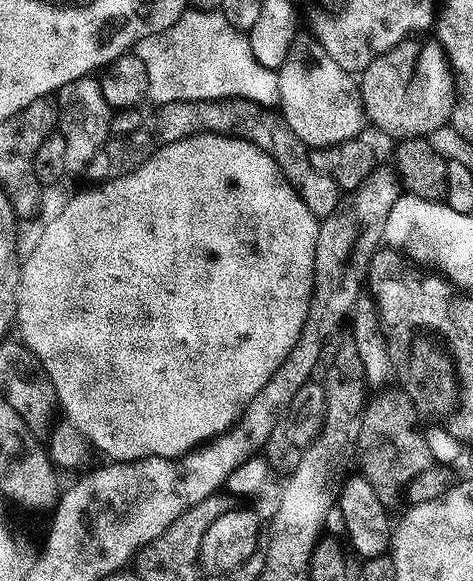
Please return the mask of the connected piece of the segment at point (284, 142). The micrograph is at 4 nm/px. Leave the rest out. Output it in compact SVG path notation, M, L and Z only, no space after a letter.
M227 98L218 102L171 102L159 107L153 118L145 117L142 129L134 131L125 138L112 138L104 143L98 152L94 152L90 164L82 172L83 177L89 178L89 183L113 182L124 174L129 174L134 168L144 163L146 149L144 150L144 134L153 138L156 144L165 142L177 142L183 138L189 138L201 132L210 134L225 134L234 138L243 138L250 144L254 144L266 152L278 164L282 176L294 188L296 195L310 208L310 212L317 220L330 216L340 203L342 192L330 176L322 176L314 164L310 164L310 150L305 146L294 132L275 113L256 102L247 102L240 98Z

